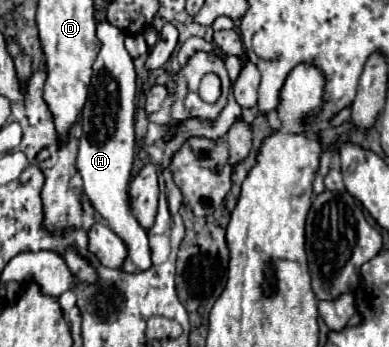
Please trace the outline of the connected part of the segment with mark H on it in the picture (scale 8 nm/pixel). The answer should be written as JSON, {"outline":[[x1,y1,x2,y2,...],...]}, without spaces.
{"outline":[[107,18,97,22,97,38,101,42,99,56,93,64,93,78,89,86,89,96,83,108,81,120,81,138,79,138,79,156,77,170,83,178,83,190,95,206,103,222,123,238,129,248,129,256,123,264,123,272,137,274,153,266,151,248,147,240,147,230,135,220,127,206,127,182,131,178,131,168,135,160,135,68,133,58,123,46,125,34,115,28]]}

